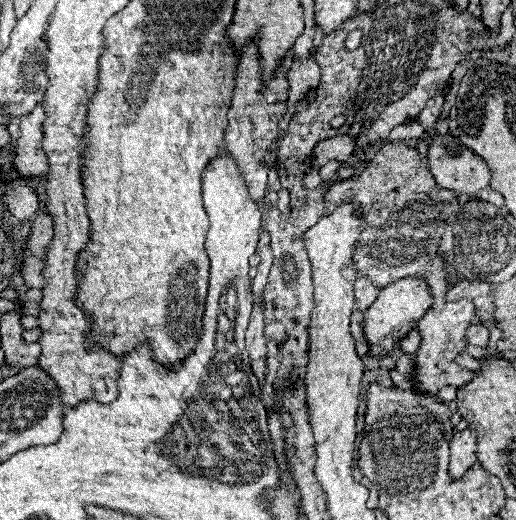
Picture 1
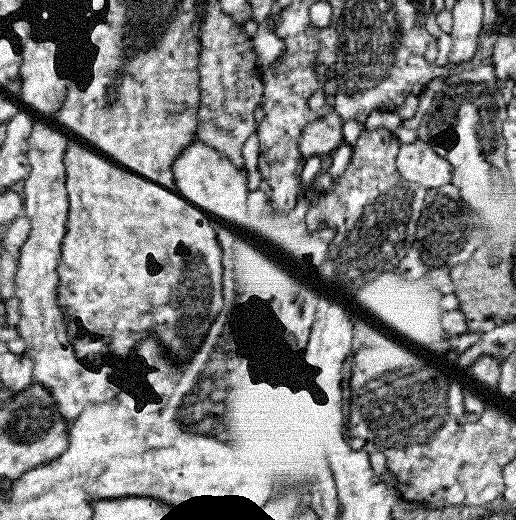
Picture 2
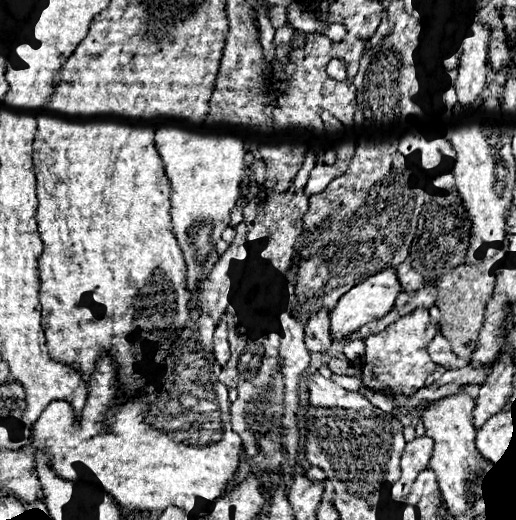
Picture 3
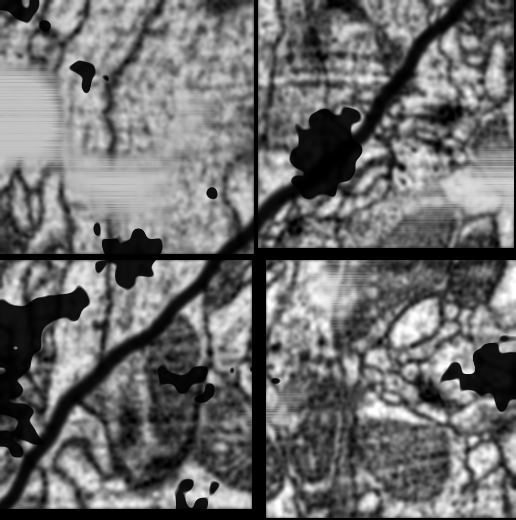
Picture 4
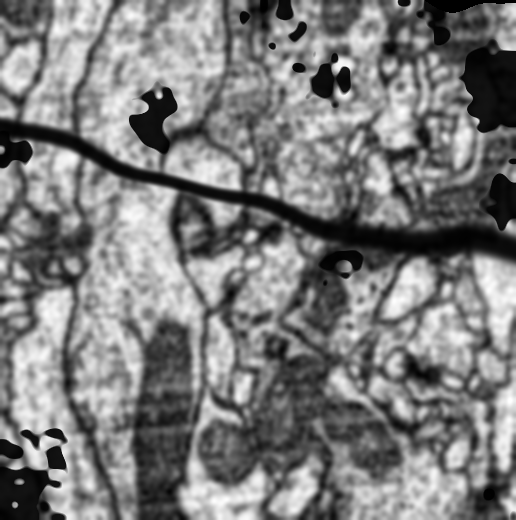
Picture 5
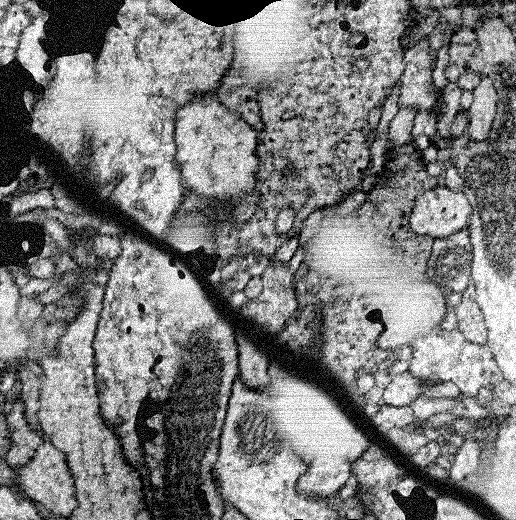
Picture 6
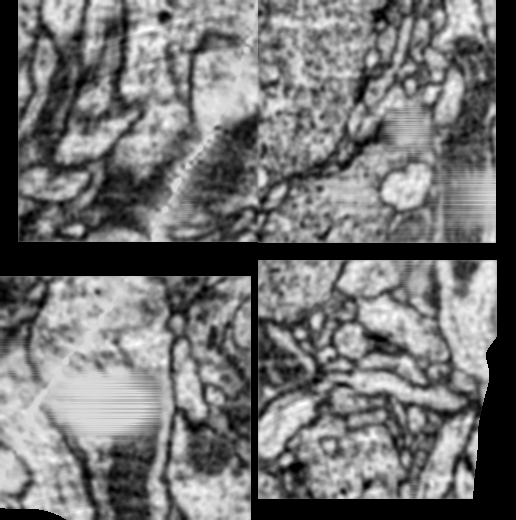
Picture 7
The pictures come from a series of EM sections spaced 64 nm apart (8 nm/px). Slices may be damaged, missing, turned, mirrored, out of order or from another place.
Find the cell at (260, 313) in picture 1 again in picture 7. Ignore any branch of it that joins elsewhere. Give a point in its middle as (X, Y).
(213, 397)

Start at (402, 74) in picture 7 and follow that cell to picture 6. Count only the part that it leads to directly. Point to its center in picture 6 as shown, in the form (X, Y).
(439, 73)

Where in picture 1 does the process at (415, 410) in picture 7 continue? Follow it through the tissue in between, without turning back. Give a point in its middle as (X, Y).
(464, 449)

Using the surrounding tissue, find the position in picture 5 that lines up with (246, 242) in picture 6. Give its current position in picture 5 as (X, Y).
(239, 227)

